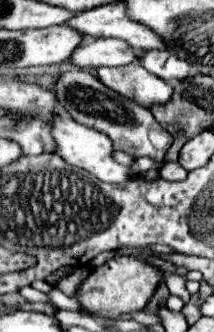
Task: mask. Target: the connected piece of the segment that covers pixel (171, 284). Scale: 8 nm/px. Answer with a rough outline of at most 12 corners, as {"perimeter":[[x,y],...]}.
{"perimeter":[[176,274],[166,276],[170,294],[190,300],[186,290],[186,278]]}

